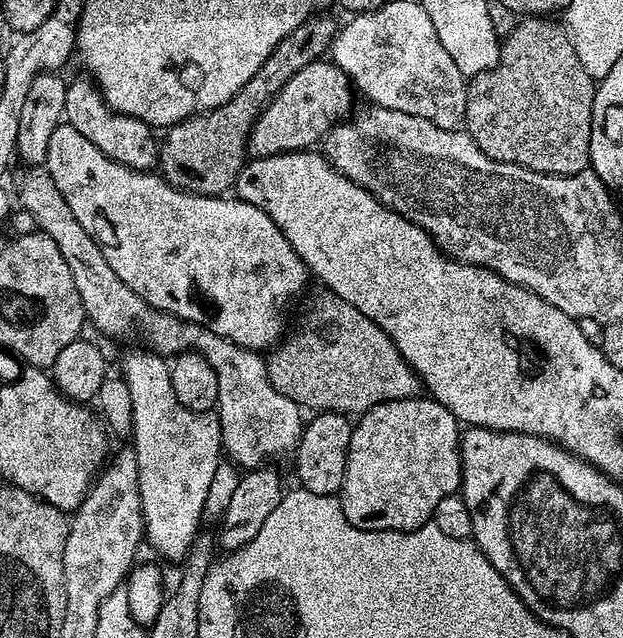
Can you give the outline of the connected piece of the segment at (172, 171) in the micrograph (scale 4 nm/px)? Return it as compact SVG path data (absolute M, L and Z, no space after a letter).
M329 14L311 16L305 24L298 26L291 34L286 34L278 46L258 66L254 78L230 98L209 112L202 112L172 125L163 133L159 141L159 175L182 192L193 192L195 196L223 196L236 187L236 179L246 163L248 156L248 135L252 133L254 122L260 111L310 62L321 59L331 49L332 39L336 37L338 23Z

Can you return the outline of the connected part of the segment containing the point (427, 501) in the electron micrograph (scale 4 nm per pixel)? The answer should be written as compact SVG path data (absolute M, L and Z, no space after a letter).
M423 395L412 397L411 400L391 400L385 404L374 406L369 412L363 413L355 421L350 446L348 447L348 457L346 458L346 474L338 493L338 499L346 518L354 527L362 530L374 530L375 532L412 532L420 528L423 524L429 523L436 512L436 507L443 502L447 496L456 496L460 491L460 438L462 435L462 425L446 406L442 406L437 400L425 398Z

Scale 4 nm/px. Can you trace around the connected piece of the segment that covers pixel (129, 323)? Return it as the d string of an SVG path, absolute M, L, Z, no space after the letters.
M28 170L20 184L18 204L36 219L35 227L45 236L54 238L54 246L62 250L62 258L66 258L66 266L70 266L70 274L74 274L74 286L78 286L78 298L82 298L87 323L113 338L121 338L127 332L141 332L144 335L143 347L157 356L175 358L181 352L199 352L202 358L206 358L216 376L220 442L233 465L244 470L259 468L272 462L275 456L295 449L300 443L302 409L286 398L286 394L274 390L265 357L259 351L238 346L206 330L201 324L149 308L145 300L138 298L138 294L134 294L134 290L130 290L130 286L110 270L110 262L106 262L94 238L82 230L82 222L74 218L74 210L70 210L66 198L62 198L62 190L54 186L54 178L50 178L47 171Z

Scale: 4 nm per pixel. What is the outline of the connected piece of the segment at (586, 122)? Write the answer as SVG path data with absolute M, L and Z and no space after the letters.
M525 16L516 23L510 35L503 37L498 62L490 70L468 80L468 101L466 102L464 124L468 135L474 138L474 142L482 150L482 154L486 154L491 160L497 160L503 164L517 164L547 176L573 176L579 172L587 172L590 168L590 130L592 129L592 111L594 110L597 81L592 80L590 74L586 74L586 66L582 66L582 62L578 62L578 50L574 50L572 40L568 37L567 27L560 22L555 24L552 20L555 19L543 16Z

